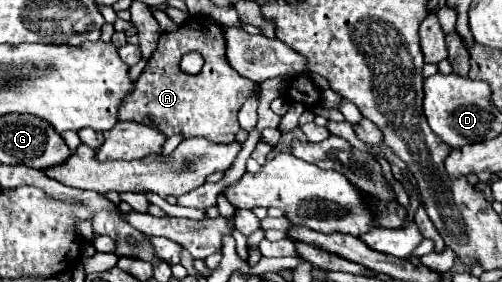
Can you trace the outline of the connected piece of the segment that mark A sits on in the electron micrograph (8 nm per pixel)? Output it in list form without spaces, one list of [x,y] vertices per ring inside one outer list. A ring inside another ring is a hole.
[[[190,17],[190,21],[182,25],[182,29],[174,33],[162,33],[156,51],[152,53],[142,75],[134,83],[134,93],[128,93],[122,99],[118,107],[118,121],[136,121],[142,125],[152,125],[154,129],[162,131],[166,139],[172,135],[180,135],[184,139],[206,137],[212,143],[232,143],[238,133],[238,111],[252,89],[254,83],[246,81],[244,77],[238,77],[238,73],[234,73],[234,69],[230,69],[230,63],[226,61],[226,41],[222,27],[208,17]],[[190,51],[200,51],[204,55],[204,67],[198,75],[188,75],[180,69],[180,59]]]

